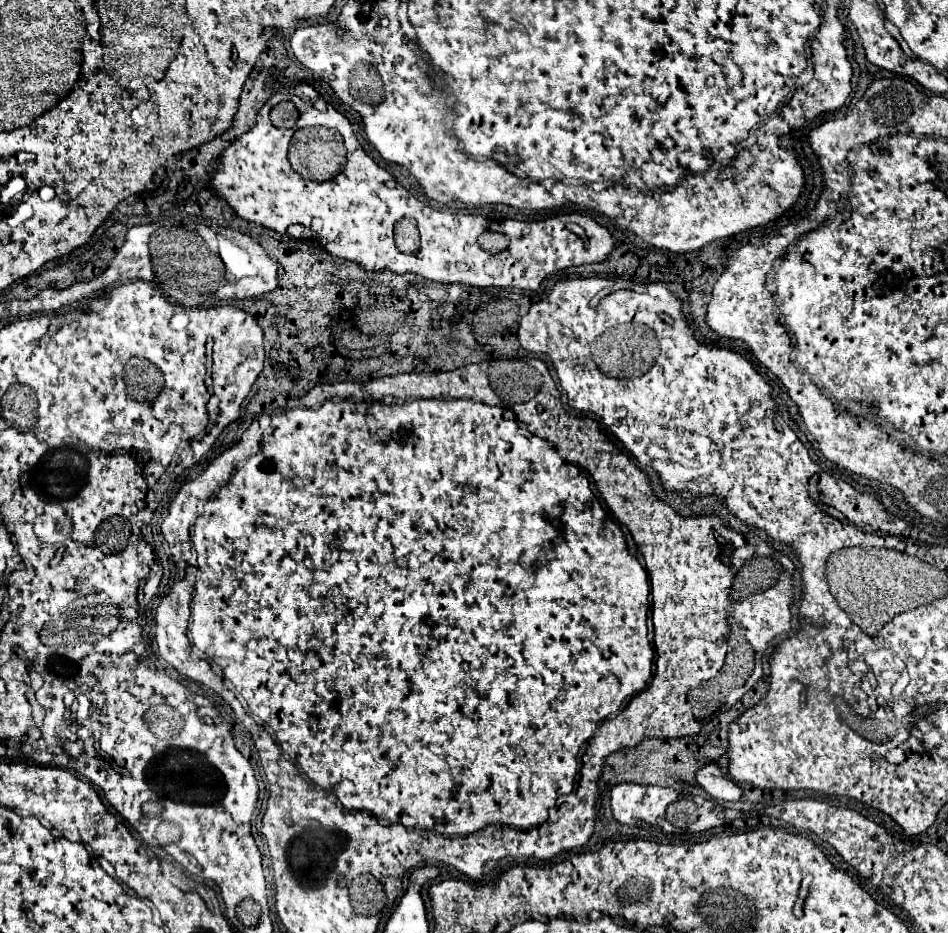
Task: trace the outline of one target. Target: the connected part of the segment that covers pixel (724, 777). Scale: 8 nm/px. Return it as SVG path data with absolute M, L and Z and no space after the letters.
M708 764L708 766L700 768L696 772L696 780L716 800L726 800L726 802L734 800L736 802L744 794L742 788L728 774L724 774L720 770L720 766L716 766L716 764Z

